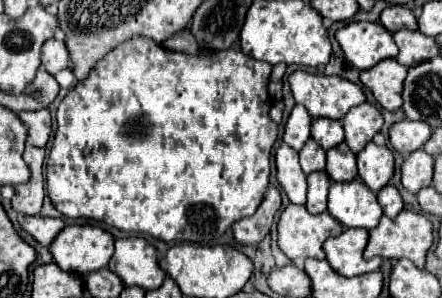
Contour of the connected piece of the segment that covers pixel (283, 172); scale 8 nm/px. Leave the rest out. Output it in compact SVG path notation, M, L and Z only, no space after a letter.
M282 145L276 151L276 169L278 181L286 191L292 203L306 201L306 173L302 173L298 165L298 151L290 149L290 145Z

